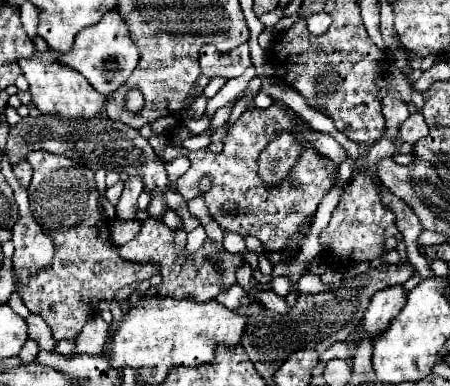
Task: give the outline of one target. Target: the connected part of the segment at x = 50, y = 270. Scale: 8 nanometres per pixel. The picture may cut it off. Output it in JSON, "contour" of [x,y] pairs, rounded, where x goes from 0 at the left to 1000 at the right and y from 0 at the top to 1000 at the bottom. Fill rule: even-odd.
{"contour":[[[71,389],[58,415],[76,435],[62,487],[67,539],[76,544],[76,570],[120,632],[120,674],[107,694],[71,710],[67,731],[36,746],[36,756],[71,813],[98,824],[120,881],[164,881],[187,834],[218,808],[222,777],[249,777],[267,746],[338,720],[356,705],[356,689],[267,668],[262,637],[249,632],[240,575],[222,565],[222,503],[200,435],[102,389]]]}

